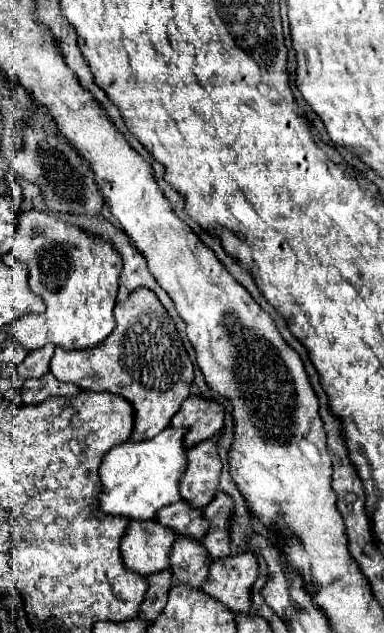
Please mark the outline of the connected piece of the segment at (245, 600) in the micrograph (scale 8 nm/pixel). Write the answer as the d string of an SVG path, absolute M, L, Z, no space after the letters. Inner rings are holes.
M252 550L238 556L226 556L226 560L214 560L208 580L202 590L234 614L248 614L252 610L252 586L258 578L258 562Z

